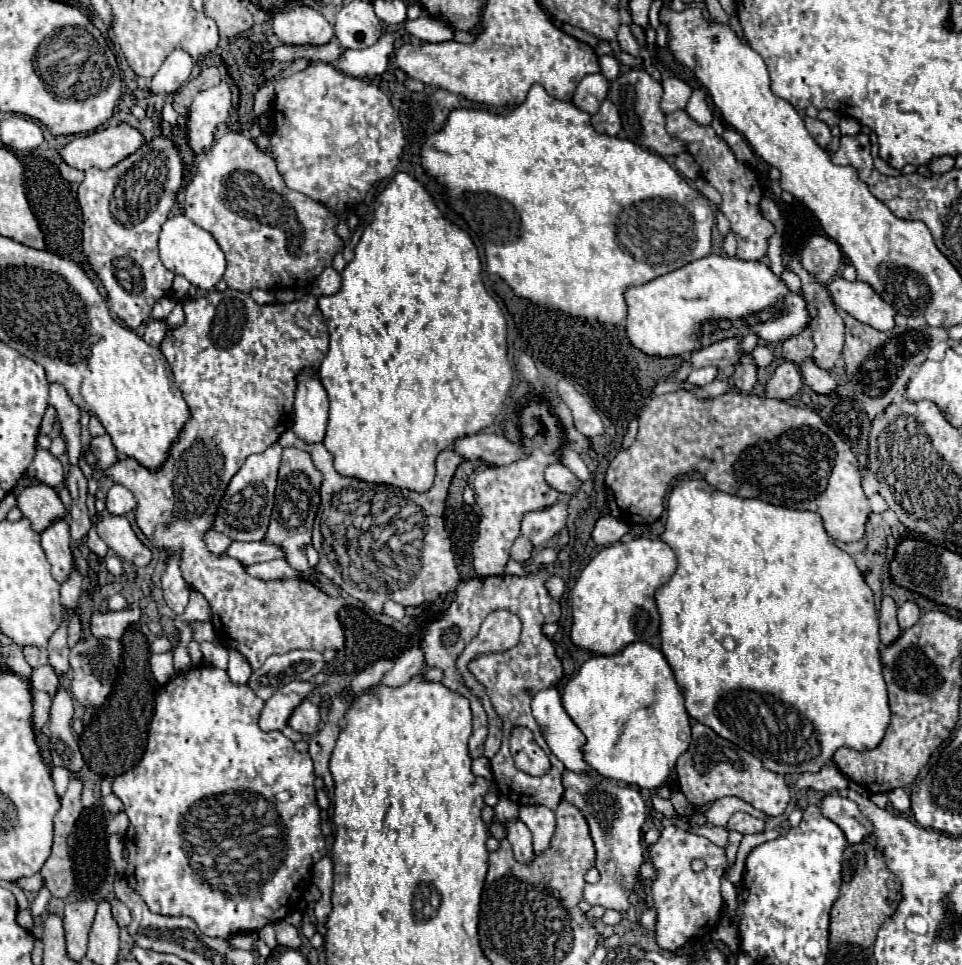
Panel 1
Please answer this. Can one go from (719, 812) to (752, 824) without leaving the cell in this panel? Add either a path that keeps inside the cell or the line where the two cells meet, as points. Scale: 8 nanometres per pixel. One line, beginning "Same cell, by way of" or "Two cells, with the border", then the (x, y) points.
Two cells, with the border (727, 827), (730, 817), (737, 812), (749, 813), (754, 817), (759, 817), (760, 819), (766, 821)

